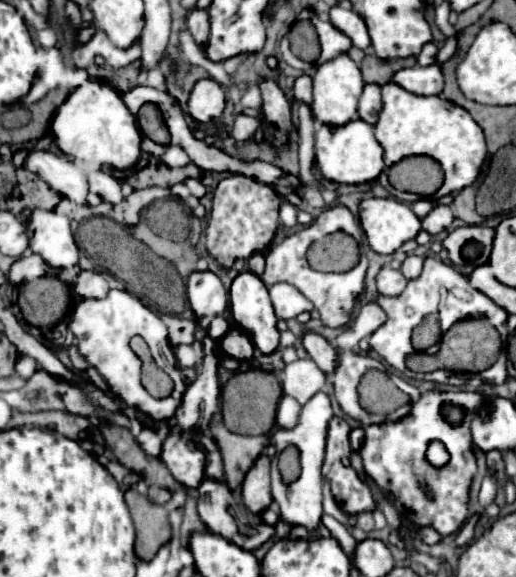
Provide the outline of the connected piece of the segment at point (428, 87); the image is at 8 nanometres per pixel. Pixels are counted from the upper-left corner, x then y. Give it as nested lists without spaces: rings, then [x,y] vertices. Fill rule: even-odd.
[[[439,65],[401,69],[393,75],[393,81],[413,95],[439,95],[443,91],[443,75]]]

